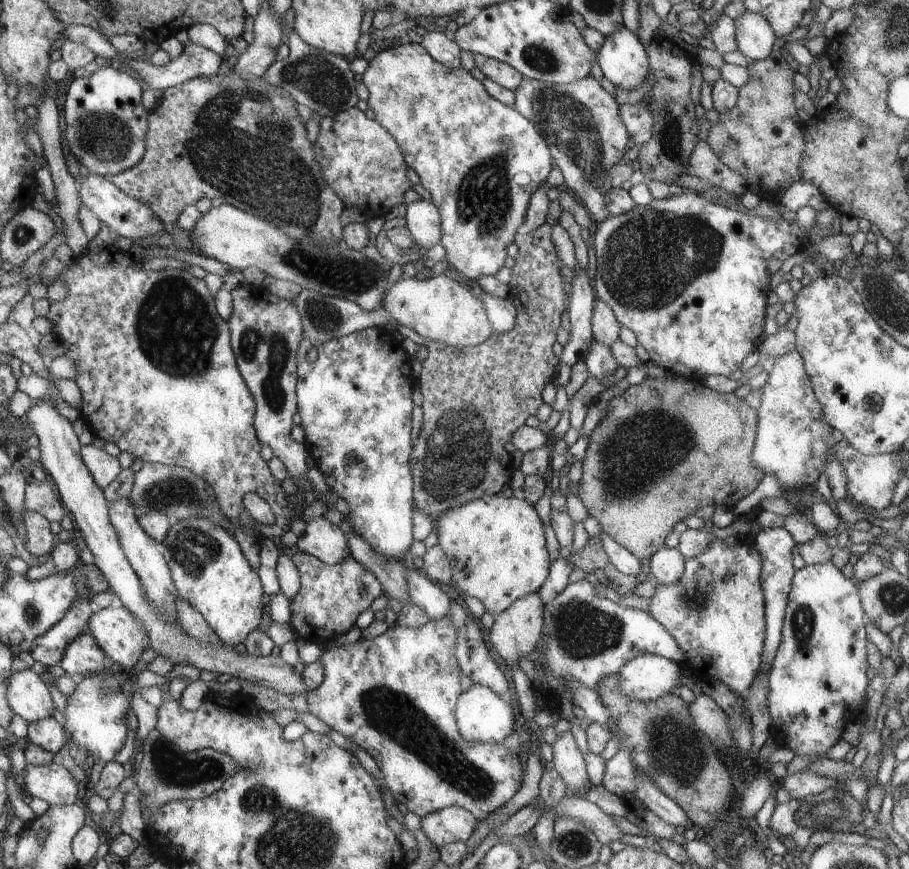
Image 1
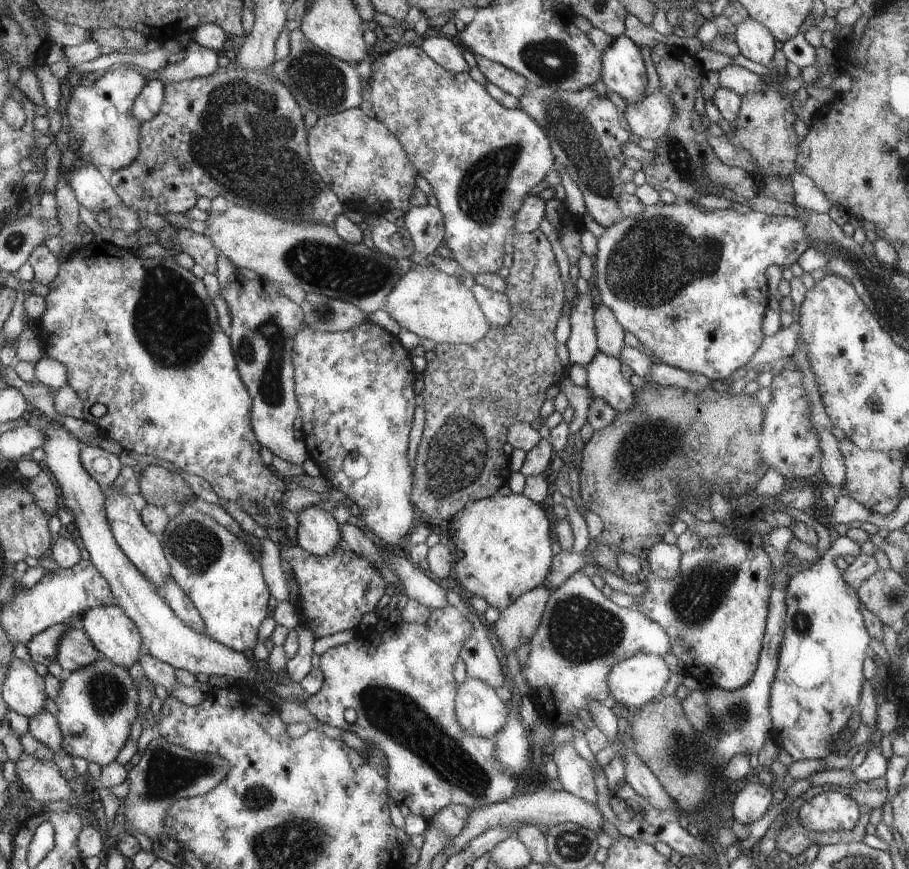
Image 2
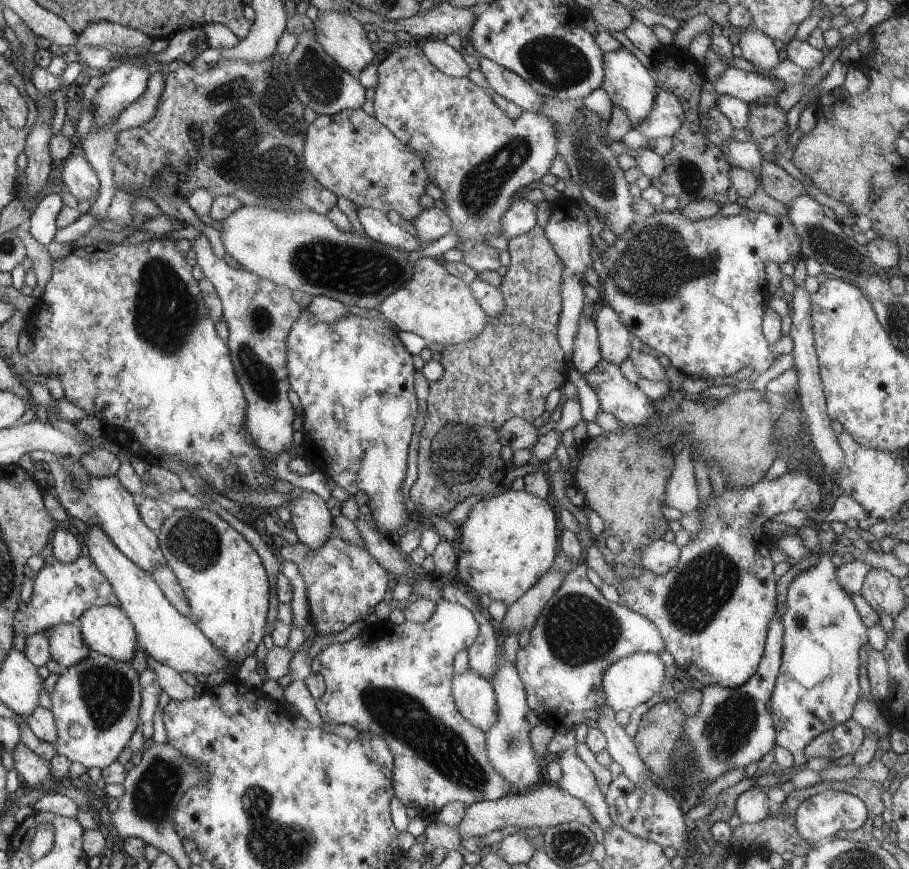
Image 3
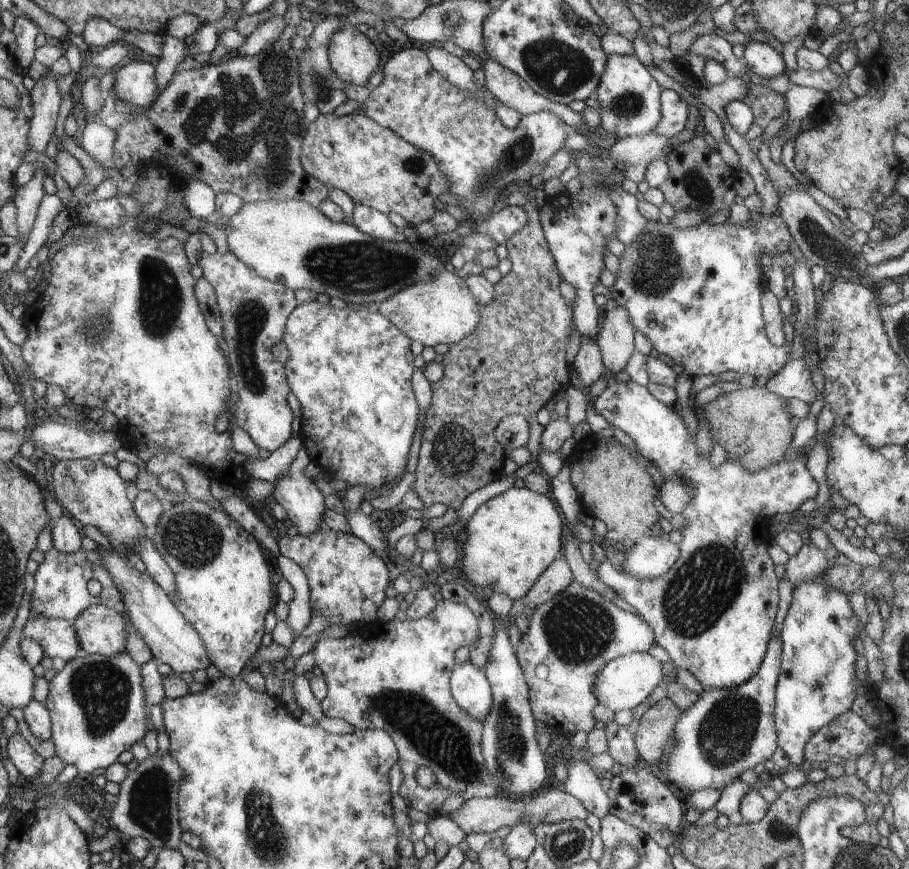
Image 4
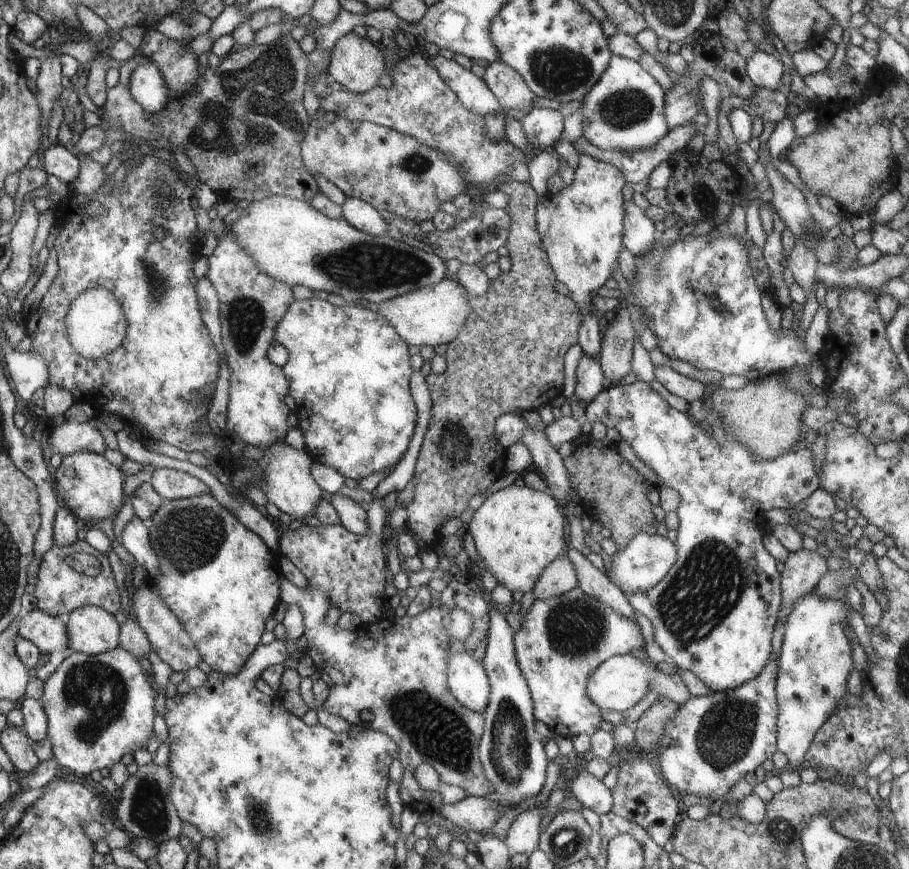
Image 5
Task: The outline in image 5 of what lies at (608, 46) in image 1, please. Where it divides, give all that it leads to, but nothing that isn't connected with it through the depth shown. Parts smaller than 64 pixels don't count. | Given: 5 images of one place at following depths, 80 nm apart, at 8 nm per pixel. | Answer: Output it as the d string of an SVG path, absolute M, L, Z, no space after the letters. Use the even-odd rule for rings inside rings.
M612 55L598 82L585 94L584 104L578 104L584 122L582 138L601 149L654 146L670 130L664 114L664 95L660 83L638 61Z

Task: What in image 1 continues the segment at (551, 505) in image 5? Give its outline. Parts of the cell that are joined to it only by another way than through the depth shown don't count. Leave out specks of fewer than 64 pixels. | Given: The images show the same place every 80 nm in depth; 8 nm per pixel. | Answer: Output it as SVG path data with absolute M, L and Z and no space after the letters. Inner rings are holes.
M501 493L484 495L438 516L433 523L438 546L452 562L451 588L458 588L465 597L478 598L493 616L516 599L538 593L546 582L551 565L544 525L526 499L505 498Z

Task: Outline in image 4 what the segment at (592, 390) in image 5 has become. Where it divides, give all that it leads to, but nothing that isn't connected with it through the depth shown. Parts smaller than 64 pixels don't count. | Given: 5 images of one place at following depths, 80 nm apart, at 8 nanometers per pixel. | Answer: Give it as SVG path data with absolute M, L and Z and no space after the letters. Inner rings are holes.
M584 337L581 340L580 349L574 358L572 367L577 372L582 384L589 388L591 385L605 376L606 368L603 365L601 352L596 339Z

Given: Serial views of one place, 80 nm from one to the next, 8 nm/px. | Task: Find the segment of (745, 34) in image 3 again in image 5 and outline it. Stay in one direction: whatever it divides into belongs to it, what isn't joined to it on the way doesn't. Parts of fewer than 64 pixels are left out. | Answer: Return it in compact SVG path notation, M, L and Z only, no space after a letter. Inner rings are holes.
M760 47L746 60L748 76L756 88L763 86L772 90L781 90L782 74L787 68L783 56L769 54L767 47Z

